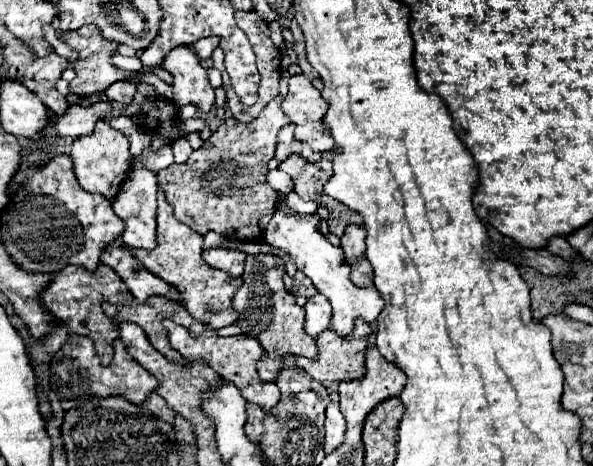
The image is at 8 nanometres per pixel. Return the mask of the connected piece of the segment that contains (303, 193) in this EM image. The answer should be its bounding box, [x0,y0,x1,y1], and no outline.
[278,154,332,207]

